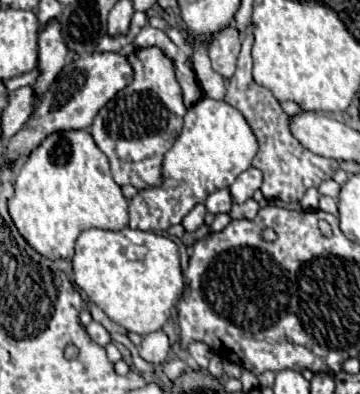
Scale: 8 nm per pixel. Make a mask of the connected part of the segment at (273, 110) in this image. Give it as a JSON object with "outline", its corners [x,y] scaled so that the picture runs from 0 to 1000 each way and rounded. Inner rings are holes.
{"outline":[[[686,66],[681,96],[675,96],[675,122],[669,122],[669,137],[658,152],[658,178],[653,178],[647,198],[636,203],[625,259],[653,269],[686,299],[692,320],[703,325],[703,335],[714,345],[719,386],[703,401],[703,421],[731,437],[731,472],[725,472],[731,497],[742,508],[831,513],[842,503],[842,492],[853,487],[853,477],[886,477],[886,467],[897,457],[925,452],[925,442],[942,431],[942,411],[881,396],[881,391],[858,386],[853,376],[842,376],[819,355],[819,345],[803,330],[808,299],[781,279],[769,249],[742,223],[719,218],[697,193],[697,173],[703,173],[697,122],[703,122],[703,81],[697,81],[697,66]]]}

